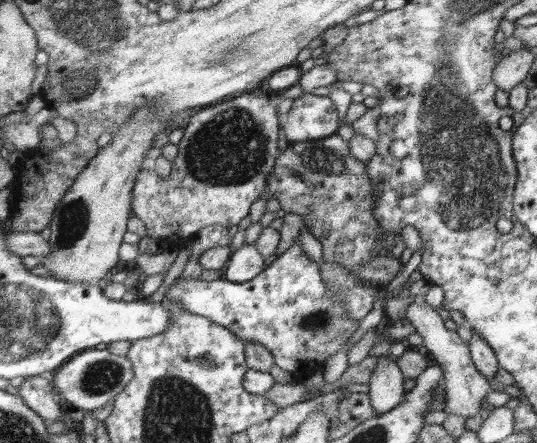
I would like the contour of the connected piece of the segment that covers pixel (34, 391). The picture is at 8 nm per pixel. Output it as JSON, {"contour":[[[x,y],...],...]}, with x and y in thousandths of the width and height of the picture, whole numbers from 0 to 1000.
{"contour":[[[74,847],[48,853],[37,874],[34,894],[43,896],[73,941],[82,950],[104,955],[117,939],[117,923],[112,901],[104,896],[99,874],[95,871],[93,849]]]}

